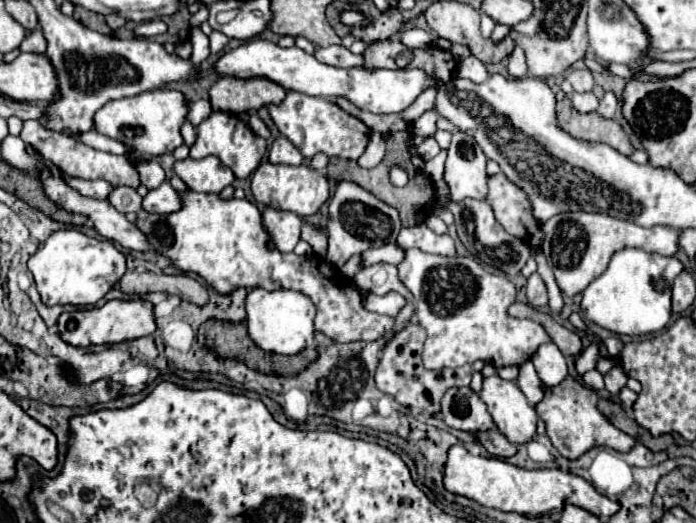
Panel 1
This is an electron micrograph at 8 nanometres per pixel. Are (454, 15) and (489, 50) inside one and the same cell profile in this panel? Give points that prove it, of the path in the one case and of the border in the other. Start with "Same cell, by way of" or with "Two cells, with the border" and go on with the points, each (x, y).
Same cell, by way of (471, 32)

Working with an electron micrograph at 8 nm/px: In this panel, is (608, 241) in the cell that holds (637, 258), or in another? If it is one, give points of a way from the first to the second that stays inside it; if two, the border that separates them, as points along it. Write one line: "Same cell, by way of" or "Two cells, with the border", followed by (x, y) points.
Two cells, with the border (595, 279), (605, 273), (613, 255), (617, 251), (621, 251), (621, 249), (639, 248), (644, 249), (647, 253), (658, 253), (667, 257), (674, 257)

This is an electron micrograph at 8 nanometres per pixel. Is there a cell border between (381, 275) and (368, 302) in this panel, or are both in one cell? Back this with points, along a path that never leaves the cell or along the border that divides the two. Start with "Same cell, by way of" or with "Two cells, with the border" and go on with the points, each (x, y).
Two cells, with the border (362, 296), (365, 296), (369, 293), (374, 293), (375, 295), (383, 296), (395, 292), (399, 295), (402, 295), (405, 298), (406, 303)

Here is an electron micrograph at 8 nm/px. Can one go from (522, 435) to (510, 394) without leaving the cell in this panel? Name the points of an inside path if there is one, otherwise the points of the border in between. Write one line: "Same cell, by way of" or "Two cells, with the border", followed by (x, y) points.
Same cell, by way of (525, 427)

